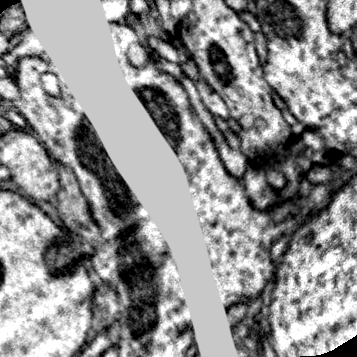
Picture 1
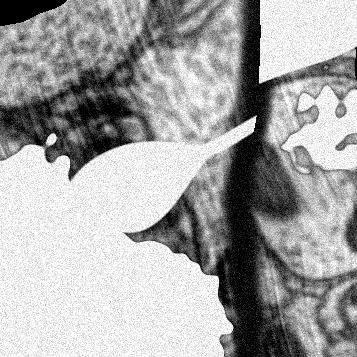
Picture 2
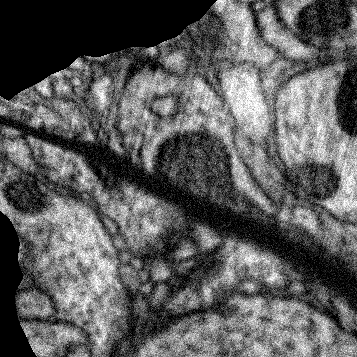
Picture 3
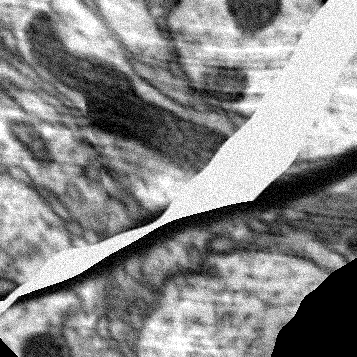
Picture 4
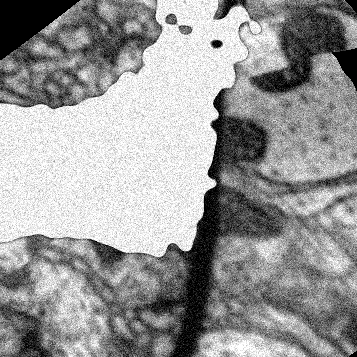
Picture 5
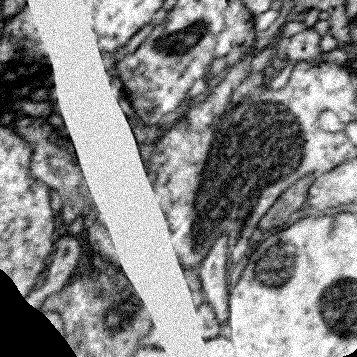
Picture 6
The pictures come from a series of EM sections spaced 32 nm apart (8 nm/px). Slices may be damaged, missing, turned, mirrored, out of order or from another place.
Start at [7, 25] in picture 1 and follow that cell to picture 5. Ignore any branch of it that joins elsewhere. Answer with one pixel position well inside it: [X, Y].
[77, 38]

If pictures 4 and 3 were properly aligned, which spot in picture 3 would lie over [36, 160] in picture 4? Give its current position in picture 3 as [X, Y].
[108, 191]

